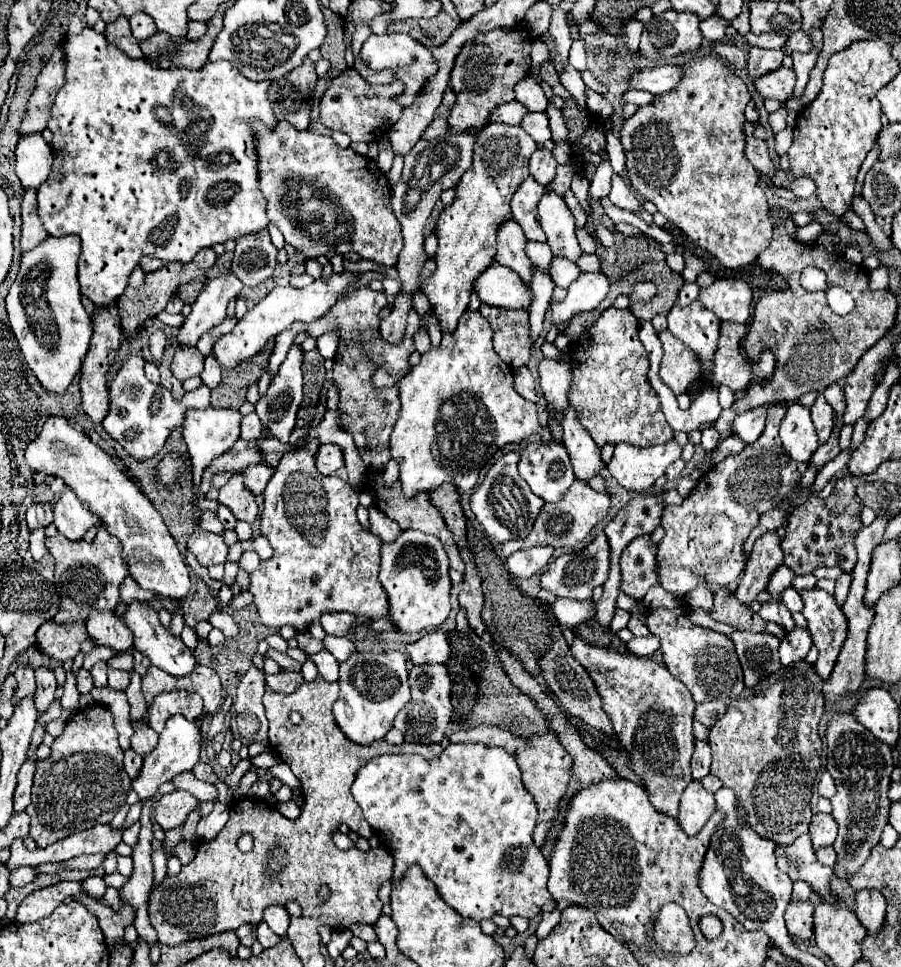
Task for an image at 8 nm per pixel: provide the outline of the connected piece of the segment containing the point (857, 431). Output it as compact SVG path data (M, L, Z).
M861 417L857 423L855 423L855 429L853 429L853 439L851 439L851 447L849 447L849 451L853 451L861 441L864 440L865 431L867 431L867 427L871 425L871 421L867 419L867 417Z

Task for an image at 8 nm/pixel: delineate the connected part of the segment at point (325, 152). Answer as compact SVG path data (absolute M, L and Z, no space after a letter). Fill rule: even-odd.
M279 121L275 129L261 127L255 123L257 131L257 153L259 153L259 189L267 199L269 221L279 227L285 235L285 243L291 243L305 257L319 257L325 251L335 251L339 255L359 253L363 259L395 267L397 255L401 253L401 225L391 209L391 187L385 173L371 157L355 153L351 147L341 149L331 137L315 135L311 131L297 131L285 121Z

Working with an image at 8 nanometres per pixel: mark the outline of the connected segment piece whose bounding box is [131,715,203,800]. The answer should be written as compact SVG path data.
M173 715L167 721L163 733L159 735L159 743L157 743L155 751L145 757L143 769L141 769L139 777L133 781L133 785L131 785L137 791L140 800L146 800L147 797L151 797L161 783L169 781L177 773L191 771L197 765L199 753L201 753L201 743L203 743L201 723L203 723L203 717L199 717L195 721L187 721L183 715Z

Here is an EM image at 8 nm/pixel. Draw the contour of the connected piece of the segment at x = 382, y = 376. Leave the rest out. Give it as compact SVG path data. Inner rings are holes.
M377 369L377 371L373 373L373 385L375 385L375 387L393 387L393 385L397 385L397 383L399 383L399 377L393 377L393 375L387 373L387 371Z

